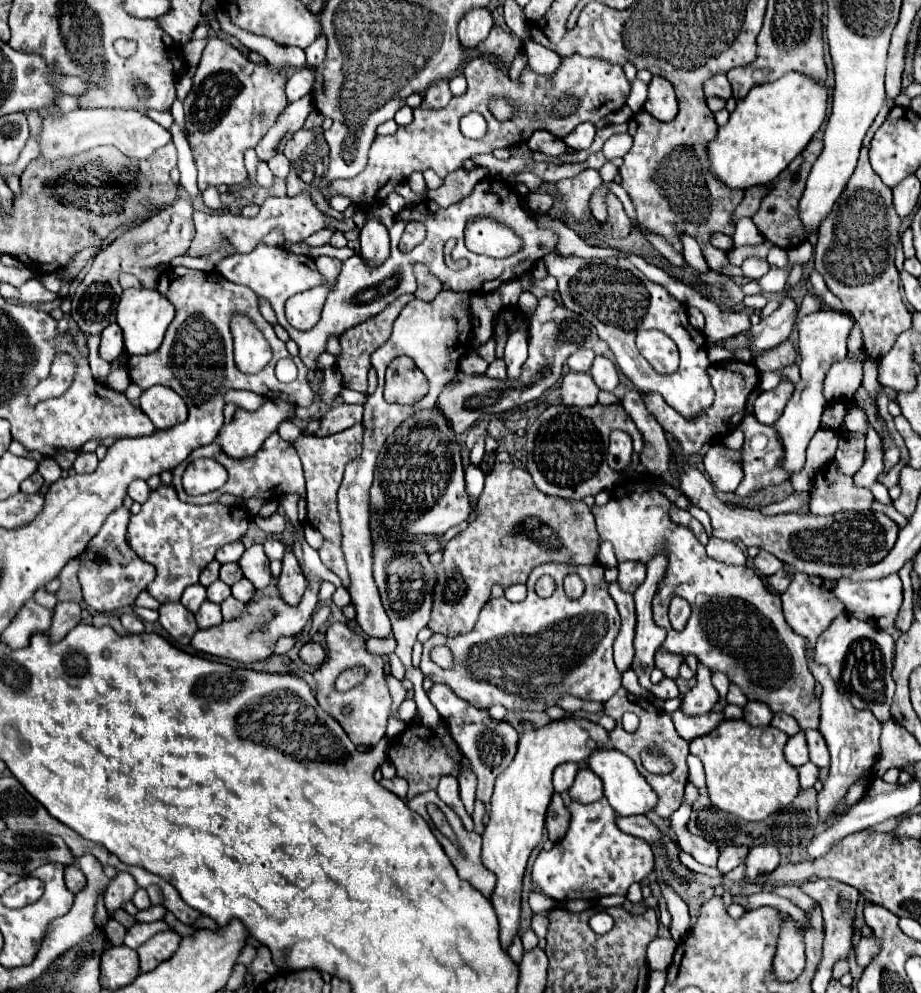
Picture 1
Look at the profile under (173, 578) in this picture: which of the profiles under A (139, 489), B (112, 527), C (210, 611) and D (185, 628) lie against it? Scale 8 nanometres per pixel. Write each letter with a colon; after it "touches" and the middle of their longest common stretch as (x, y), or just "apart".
A: touches (147, 497)
B: touches (138, 555)
C: apart
D: touches (170, 601)

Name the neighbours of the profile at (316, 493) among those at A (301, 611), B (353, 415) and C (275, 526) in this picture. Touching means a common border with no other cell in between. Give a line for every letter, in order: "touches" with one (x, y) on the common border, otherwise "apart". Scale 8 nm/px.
A: apart
B: touches (338, 431)
C: apart

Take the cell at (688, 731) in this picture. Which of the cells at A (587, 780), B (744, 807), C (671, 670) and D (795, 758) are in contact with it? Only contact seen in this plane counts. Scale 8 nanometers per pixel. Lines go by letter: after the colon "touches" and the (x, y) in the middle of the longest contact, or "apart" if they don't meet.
A: apart
B: touches (708, 731)
C: apart
D: apart

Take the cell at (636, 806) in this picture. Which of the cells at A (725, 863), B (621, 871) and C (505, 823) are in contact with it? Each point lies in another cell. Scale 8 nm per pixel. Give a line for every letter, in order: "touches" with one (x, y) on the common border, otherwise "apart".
A: apart
B: touches (610, 805)
C: touches (594, 749)

